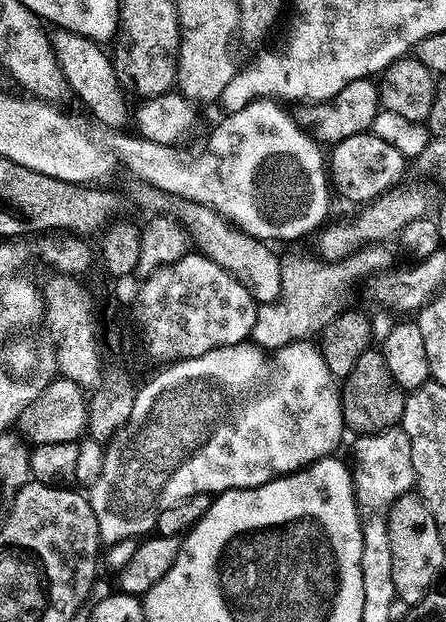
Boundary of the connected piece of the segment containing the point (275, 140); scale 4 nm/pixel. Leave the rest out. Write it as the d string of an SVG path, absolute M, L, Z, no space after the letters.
M259 98L240 108L240 112L226 114L223 122L211 132L206 151L192 162L186 162L178 146L156 144L141 136L124 139L118 150L127 168L139 181L165 191L173 199L210 206L254 238L270 244L290 242L312 233L327 221L332 186L328 181L328 162L323 147L277 105L281 106L269 98Z

